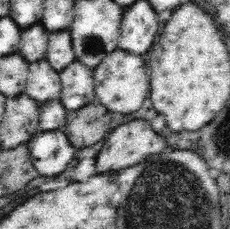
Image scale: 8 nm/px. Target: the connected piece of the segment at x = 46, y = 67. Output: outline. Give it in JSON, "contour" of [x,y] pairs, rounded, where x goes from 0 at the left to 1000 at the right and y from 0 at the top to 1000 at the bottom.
{"contour":[[[174,262],[165,275],[130,284],[109,397],[130,432],[161,441],[170,454],[200,450],[222,432],[257,432],[261,389],[257,314],[226,293],[209,262]]]}

